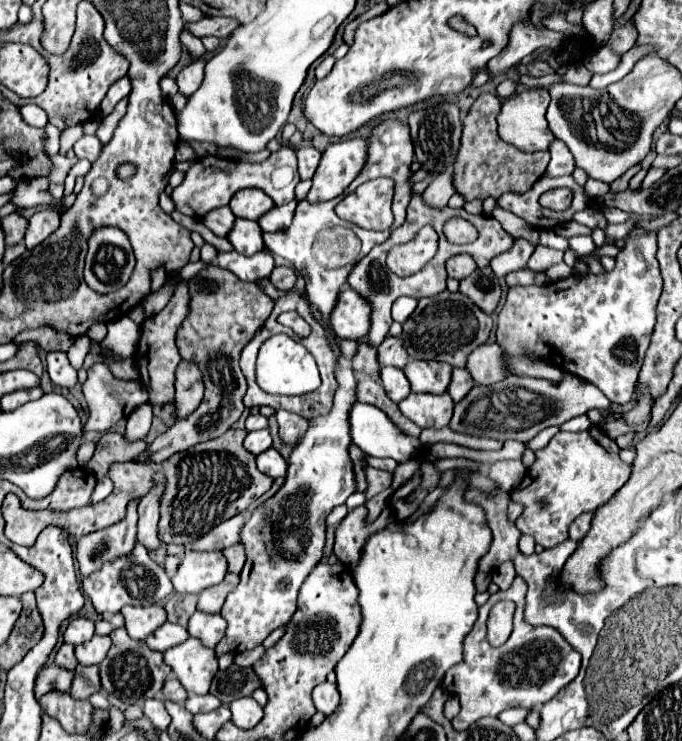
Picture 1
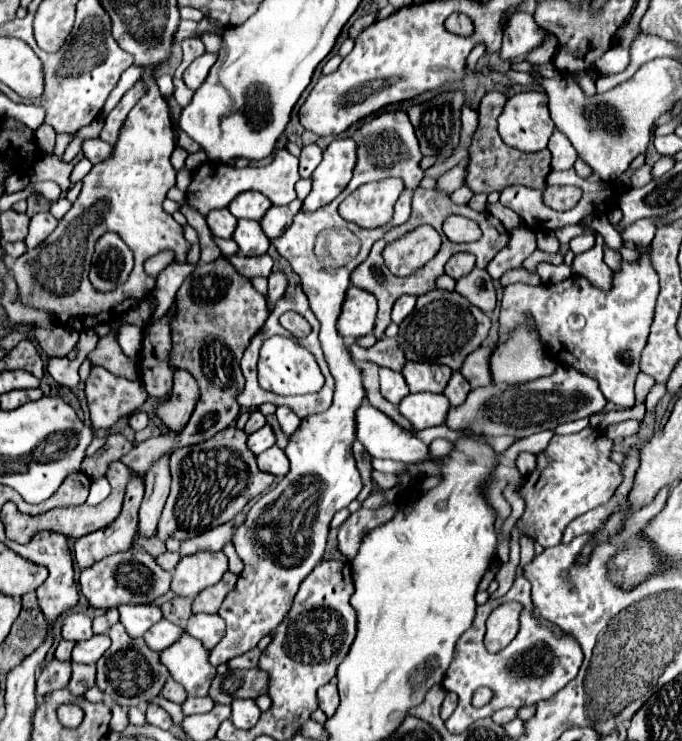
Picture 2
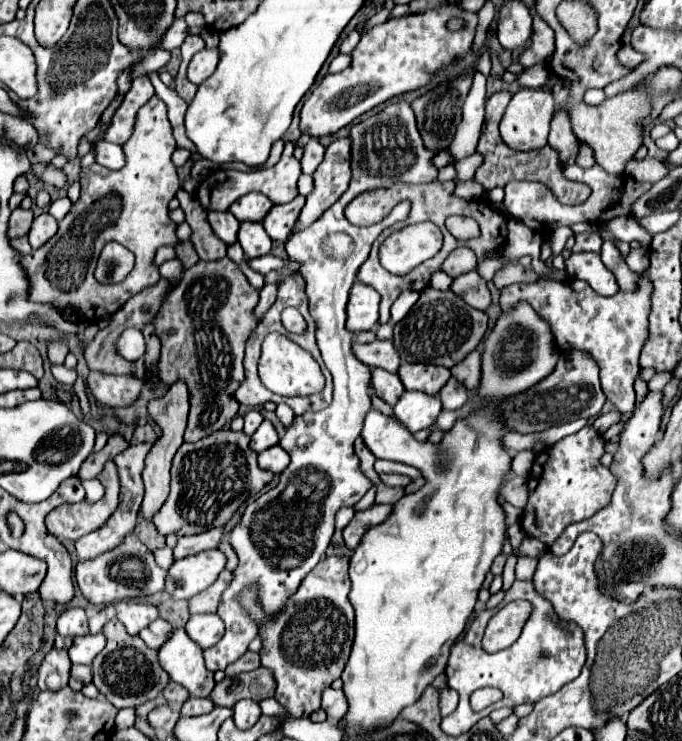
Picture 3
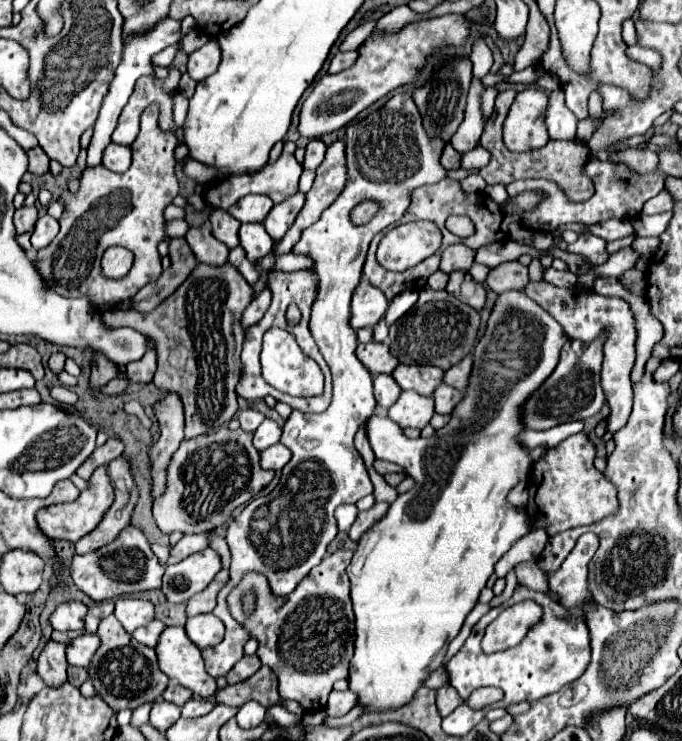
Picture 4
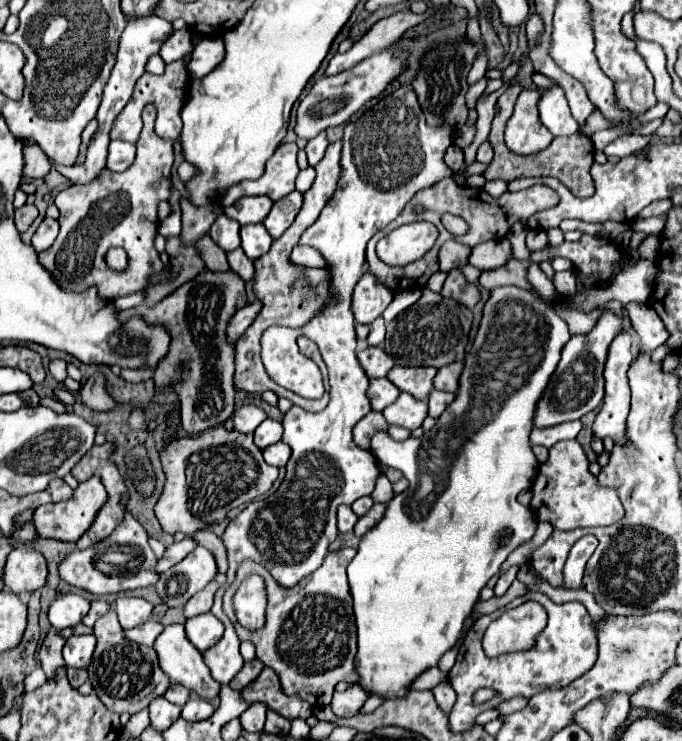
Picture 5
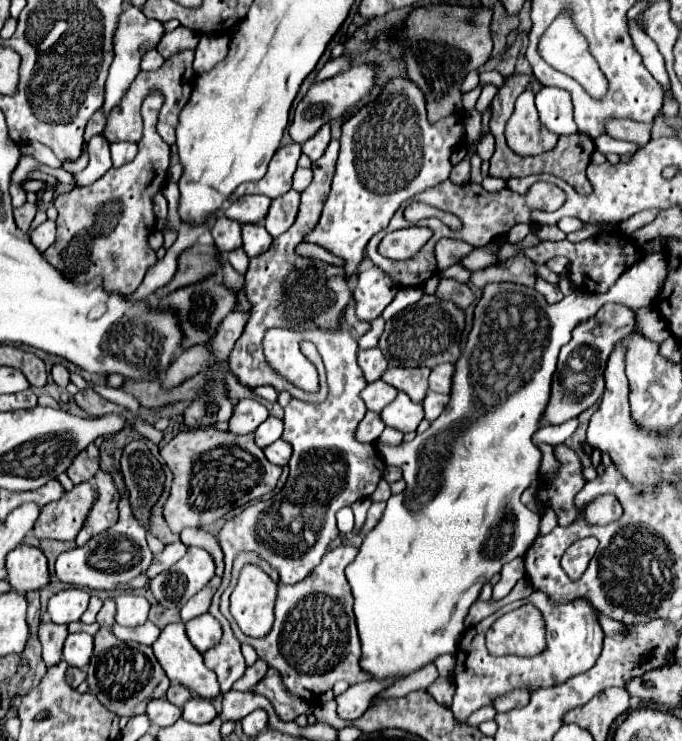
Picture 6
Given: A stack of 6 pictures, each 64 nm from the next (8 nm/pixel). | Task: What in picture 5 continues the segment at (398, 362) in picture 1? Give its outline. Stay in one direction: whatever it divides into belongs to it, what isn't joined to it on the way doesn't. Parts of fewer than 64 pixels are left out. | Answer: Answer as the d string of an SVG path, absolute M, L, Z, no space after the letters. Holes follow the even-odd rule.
M366 346L358 352L358 360L360 366L364 368L366 376L372 378L384 378L388 374L388 370L394 366L392 358L384 352L382 346Z

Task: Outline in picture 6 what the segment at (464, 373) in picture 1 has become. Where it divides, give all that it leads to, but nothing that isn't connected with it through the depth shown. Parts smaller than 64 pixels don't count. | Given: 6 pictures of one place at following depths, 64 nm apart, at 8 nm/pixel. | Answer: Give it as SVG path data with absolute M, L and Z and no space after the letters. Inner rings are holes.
M428 392L426 398L422 400L422 408L424 408L424 420L434 422L442 410L448 404L448 396L446 394L436 394L436 392Z

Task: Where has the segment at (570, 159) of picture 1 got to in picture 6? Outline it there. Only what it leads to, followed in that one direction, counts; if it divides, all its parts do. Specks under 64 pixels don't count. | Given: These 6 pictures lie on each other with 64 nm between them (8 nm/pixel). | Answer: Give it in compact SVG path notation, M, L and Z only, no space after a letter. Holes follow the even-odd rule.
M542 86L536 92L536 108L540 112L542 124L554 134L574 134L578 126L572 116L570 94L556 86Z

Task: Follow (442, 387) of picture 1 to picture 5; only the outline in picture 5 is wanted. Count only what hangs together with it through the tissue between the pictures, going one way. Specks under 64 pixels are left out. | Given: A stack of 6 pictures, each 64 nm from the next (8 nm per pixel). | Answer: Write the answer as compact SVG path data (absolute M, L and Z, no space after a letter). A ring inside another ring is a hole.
M394 366L386 378L402 392L412 394L418 400L426 400L432 390L432 378L436 376L436 368L408 368L408 366Z

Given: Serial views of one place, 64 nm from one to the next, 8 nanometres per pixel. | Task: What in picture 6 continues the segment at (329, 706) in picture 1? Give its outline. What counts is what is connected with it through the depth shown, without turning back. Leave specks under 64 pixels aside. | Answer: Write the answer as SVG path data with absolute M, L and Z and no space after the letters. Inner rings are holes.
M368 680L368 682L360 682L350 686L344 694L340 694L336 698L338 704L338 716L342 720L356 720L360 718L368 706L370 706L370 698L384 692L386 688L390 688L396 680Z

